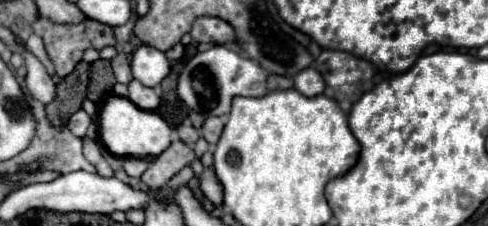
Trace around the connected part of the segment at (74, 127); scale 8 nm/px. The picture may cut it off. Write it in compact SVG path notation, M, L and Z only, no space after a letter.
M78 109L70 119L68 119L68 129L76 135L76 137L82 137L82 129L88 129L92 123L90 115L84 111L84 109Z

